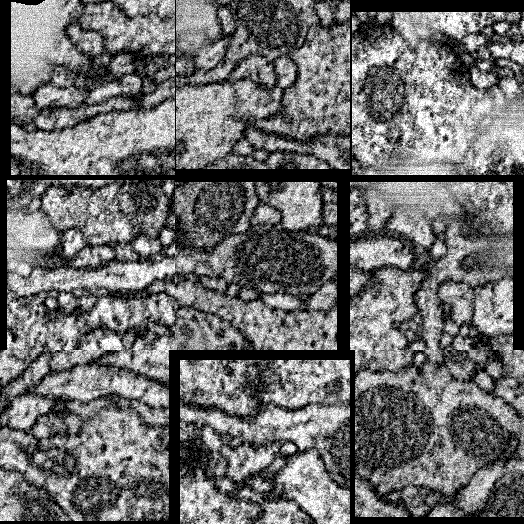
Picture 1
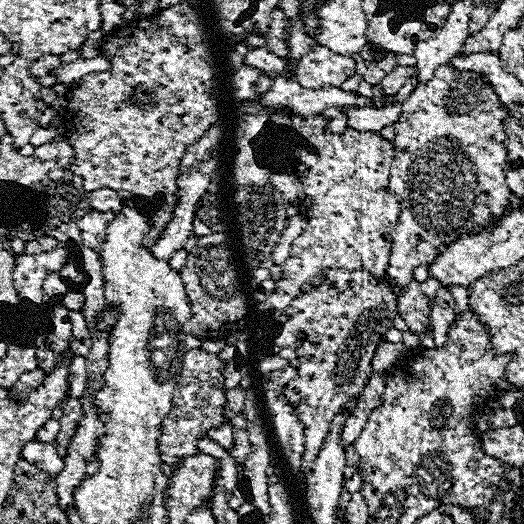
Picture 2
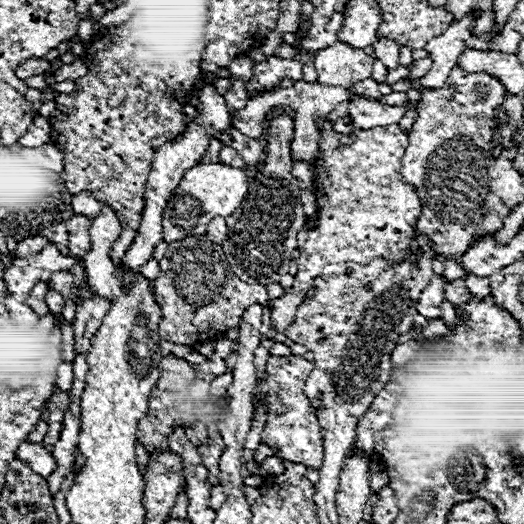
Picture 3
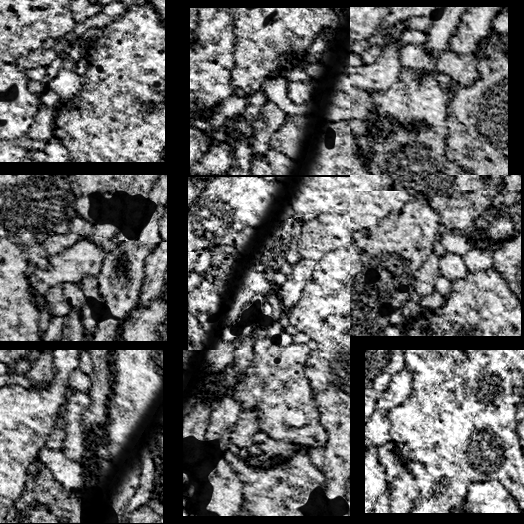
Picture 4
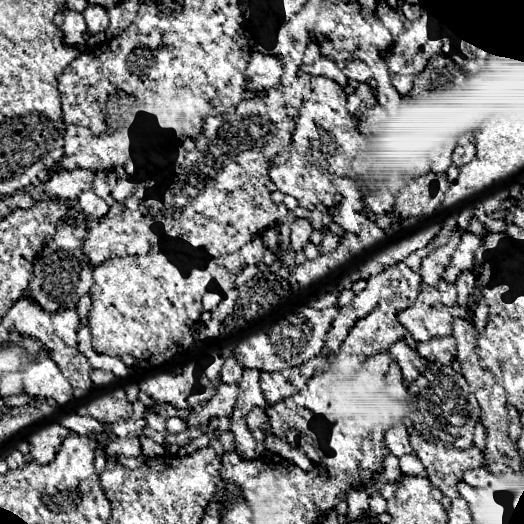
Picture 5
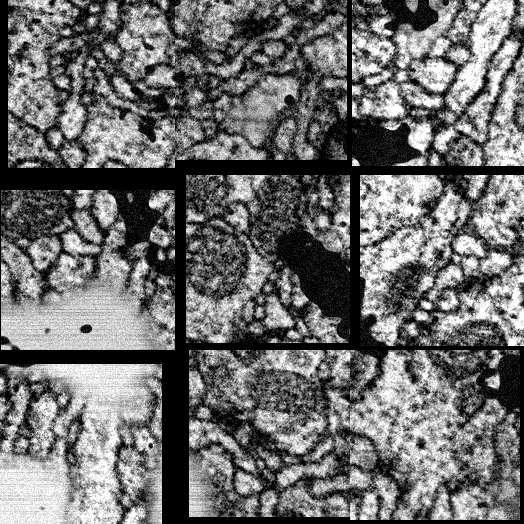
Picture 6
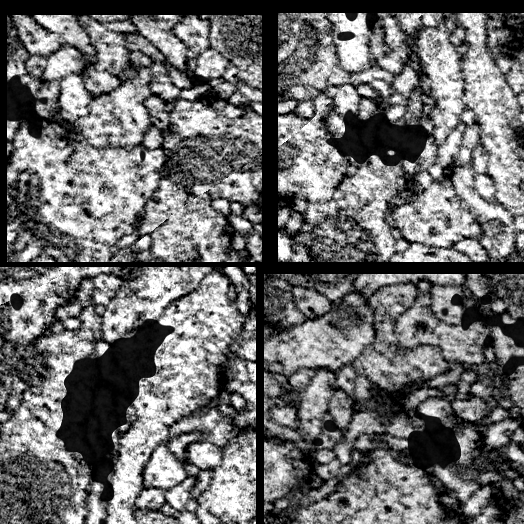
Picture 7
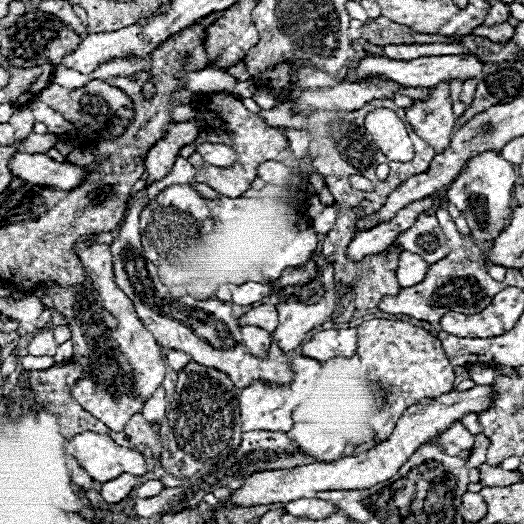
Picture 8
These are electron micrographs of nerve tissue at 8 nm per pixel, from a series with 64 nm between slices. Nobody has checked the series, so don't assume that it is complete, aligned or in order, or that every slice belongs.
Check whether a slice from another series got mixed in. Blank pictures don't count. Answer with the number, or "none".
8

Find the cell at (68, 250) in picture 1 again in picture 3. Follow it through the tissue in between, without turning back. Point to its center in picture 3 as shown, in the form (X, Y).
(197, 434)

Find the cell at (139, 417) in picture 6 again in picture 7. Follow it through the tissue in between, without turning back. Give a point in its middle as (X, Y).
(366, 108)

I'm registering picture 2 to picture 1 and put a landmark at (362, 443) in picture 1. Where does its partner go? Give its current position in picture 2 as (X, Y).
(450, 211)

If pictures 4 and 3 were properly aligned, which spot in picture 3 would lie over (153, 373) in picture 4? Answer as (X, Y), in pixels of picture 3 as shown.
(130, 365)

